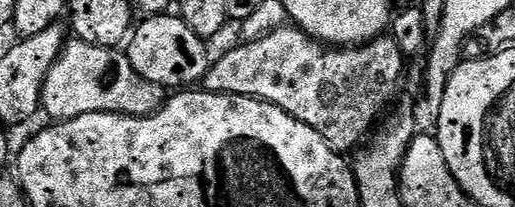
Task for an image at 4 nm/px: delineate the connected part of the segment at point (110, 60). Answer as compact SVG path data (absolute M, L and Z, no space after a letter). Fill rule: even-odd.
M78 38L66 42L60 57L47 73L41 90L44 114L49 114L53 121L104 111L112 115L154 115L165 105L166 88L155 85L155 81L139 77L129 55L123 52L121 49L91 45Z

